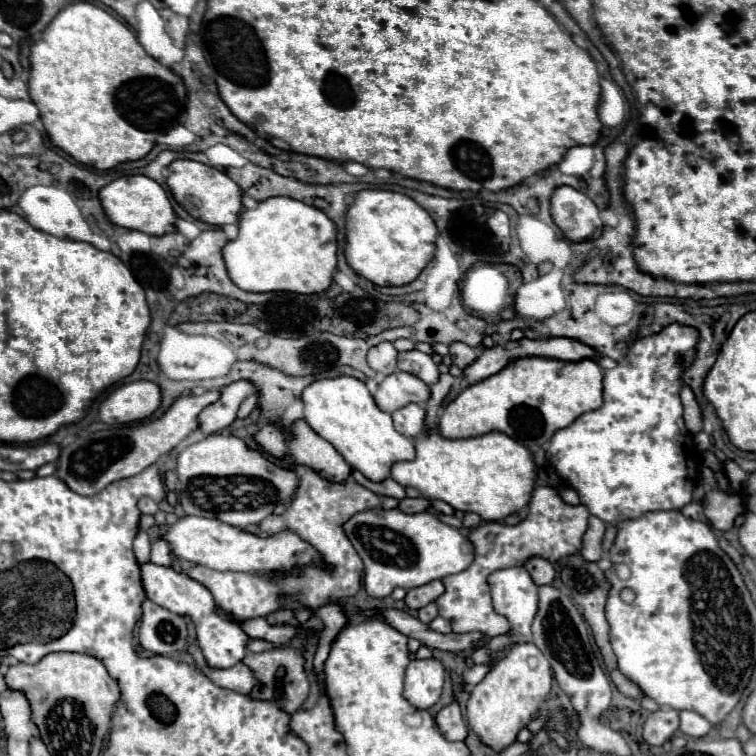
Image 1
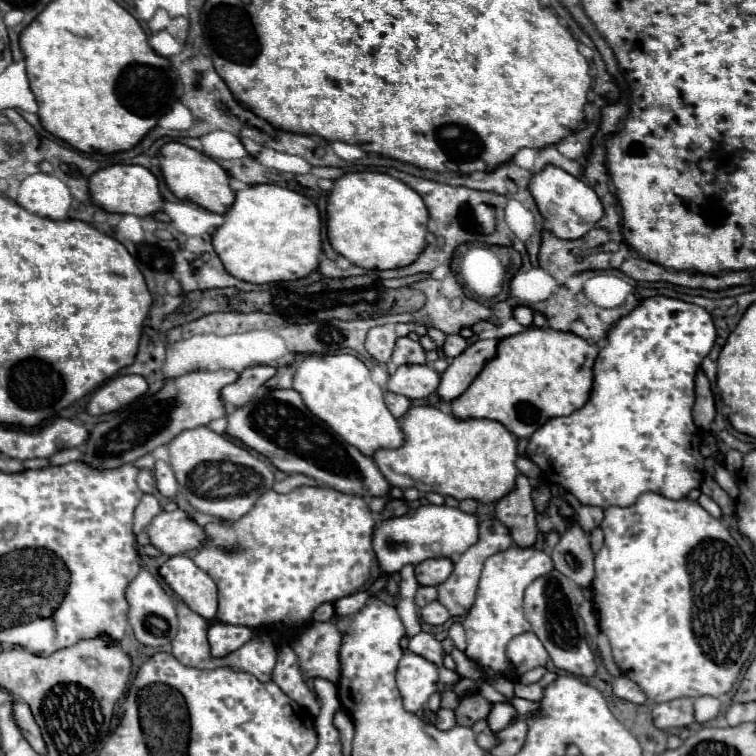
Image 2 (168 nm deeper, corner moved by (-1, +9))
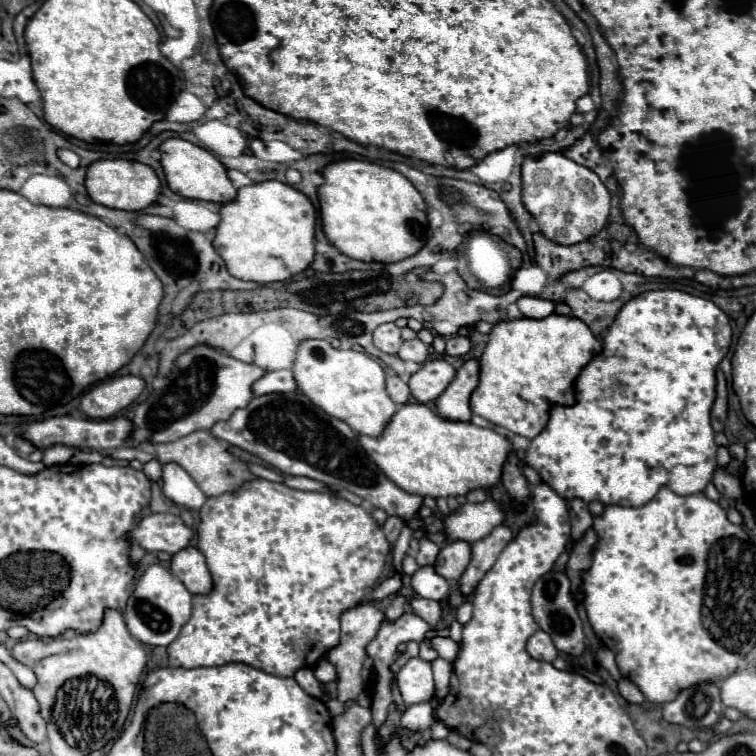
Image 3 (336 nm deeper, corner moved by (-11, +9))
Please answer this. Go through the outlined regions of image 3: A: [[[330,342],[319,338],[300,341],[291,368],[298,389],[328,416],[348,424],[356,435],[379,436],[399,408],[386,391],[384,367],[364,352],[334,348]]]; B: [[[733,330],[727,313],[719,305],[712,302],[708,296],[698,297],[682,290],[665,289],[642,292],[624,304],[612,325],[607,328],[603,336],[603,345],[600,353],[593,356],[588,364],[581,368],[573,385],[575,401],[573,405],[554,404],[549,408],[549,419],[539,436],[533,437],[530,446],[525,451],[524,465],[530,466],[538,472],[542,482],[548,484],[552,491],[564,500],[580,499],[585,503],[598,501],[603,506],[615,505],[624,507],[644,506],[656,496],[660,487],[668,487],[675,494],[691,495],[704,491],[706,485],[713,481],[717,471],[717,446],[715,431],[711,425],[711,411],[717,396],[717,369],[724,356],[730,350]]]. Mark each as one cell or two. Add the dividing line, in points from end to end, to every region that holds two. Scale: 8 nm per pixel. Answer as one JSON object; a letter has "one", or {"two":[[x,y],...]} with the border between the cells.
{"A":"one","B":"one"}

